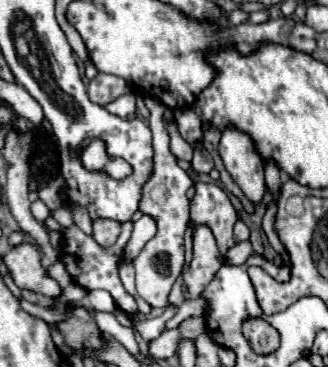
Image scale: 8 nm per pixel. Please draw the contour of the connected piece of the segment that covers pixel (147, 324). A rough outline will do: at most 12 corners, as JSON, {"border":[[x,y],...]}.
{"border":[[174,306],[160,318],[146,318],[134,328],[146,342],[164,332],[166,320],[176,314]]}

